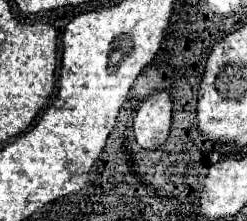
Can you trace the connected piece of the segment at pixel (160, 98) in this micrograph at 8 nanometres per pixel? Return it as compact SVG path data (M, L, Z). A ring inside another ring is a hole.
M160 90L146 98L134 118L136 142L146 150L156 150L170 132L172 124L172 100L170 94Z

